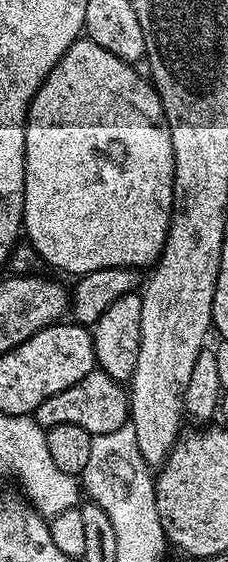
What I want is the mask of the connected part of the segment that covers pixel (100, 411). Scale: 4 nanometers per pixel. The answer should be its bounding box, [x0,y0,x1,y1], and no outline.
[32,368,130,435]

